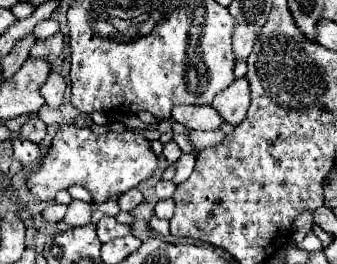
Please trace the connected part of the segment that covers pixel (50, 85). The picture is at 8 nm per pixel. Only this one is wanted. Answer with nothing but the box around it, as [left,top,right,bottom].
[42,71,66,109]

